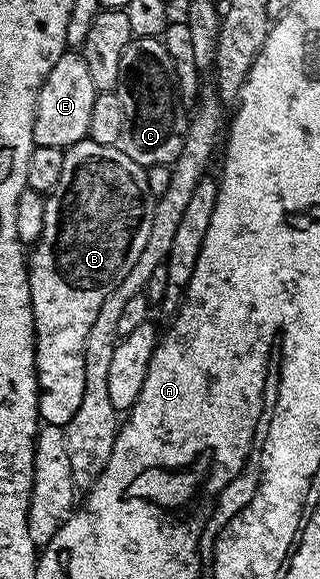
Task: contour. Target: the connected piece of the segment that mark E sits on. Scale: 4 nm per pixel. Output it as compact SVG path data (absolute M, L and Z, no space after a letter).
M68 49L52 65L52 73L43 81L36 101L34 118L34 146L67 148L88 136L88 121L92 121L92 105L98 91L92 85L86 59L77 50Z

